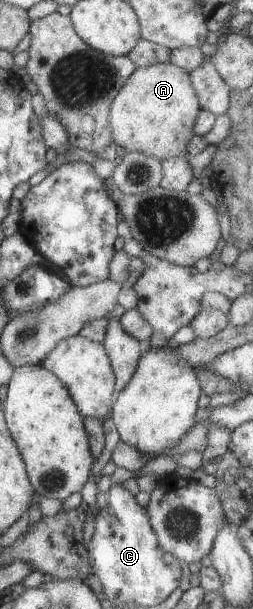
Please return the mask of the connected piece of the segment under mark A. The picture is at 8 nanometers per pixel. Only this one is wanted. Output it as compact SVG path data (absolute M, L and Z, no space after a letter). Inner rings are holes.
M154 64L150 67L138 67L128 81L117 92L109 109L109 128L121 153L140 152L162 162L171 157L187 157L188 144L195 136L194 126L200 106L192 89L189 74L182 68L169 64Z

